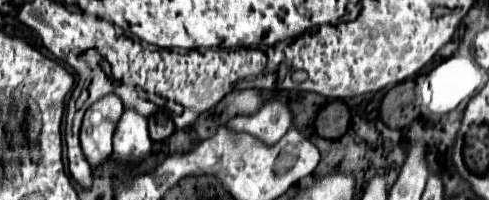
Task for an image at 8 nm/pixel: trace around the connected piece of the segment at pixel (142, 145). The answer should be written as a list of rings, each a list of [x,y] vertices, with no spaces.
[[[125,107],[117,129],[113,133],[115,159],[125,163],[137,163],[151,151],[151,137],[147,131],[147,119],[133,107]]]

